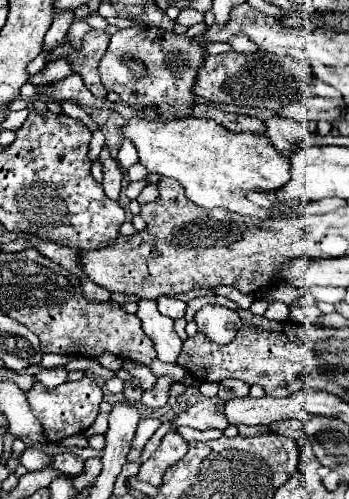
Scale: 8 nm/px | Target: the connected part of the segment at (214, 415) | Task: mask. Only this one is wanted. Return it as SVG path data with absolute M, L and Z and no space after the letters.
M204 398L172 418L172 430L180 428L180 426L190 426L196 430L208 430L208 428L222 430L222 428L226 428L226 422L222 420L220 412L214 412L214 408L210 408L210 398Z

